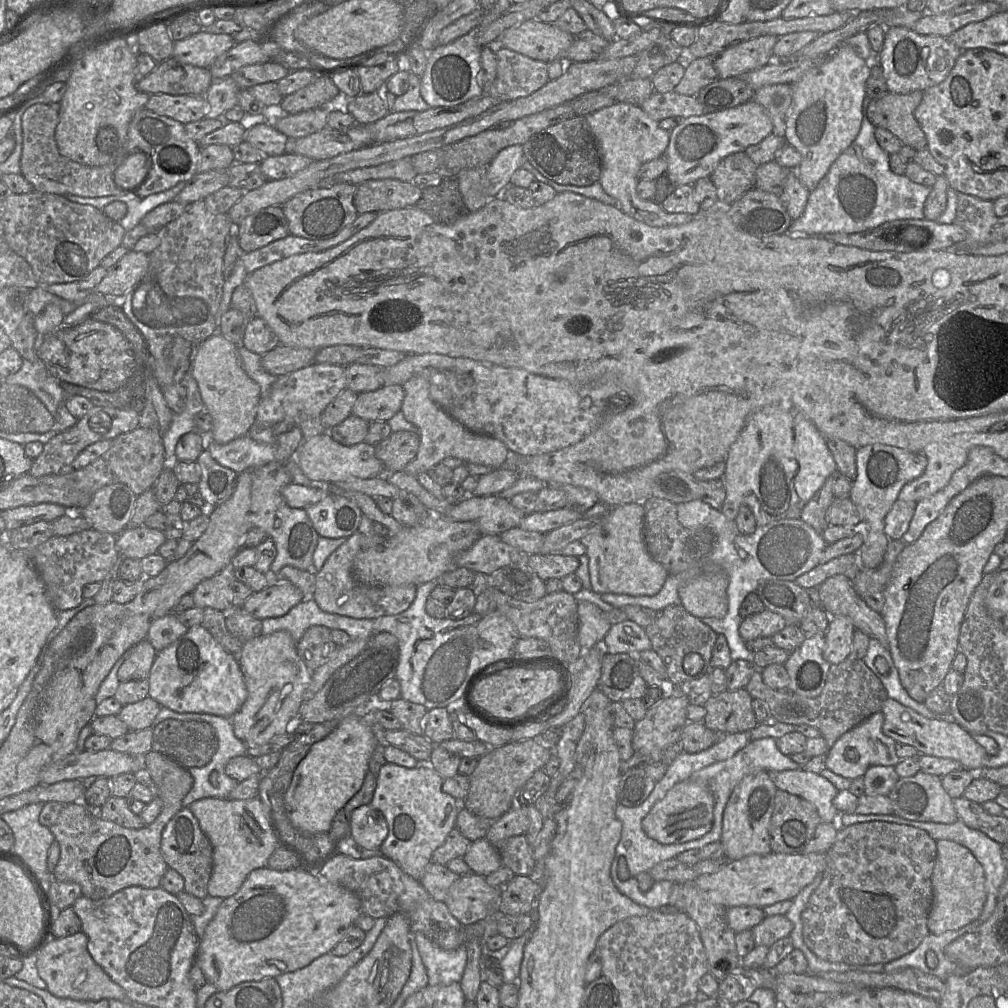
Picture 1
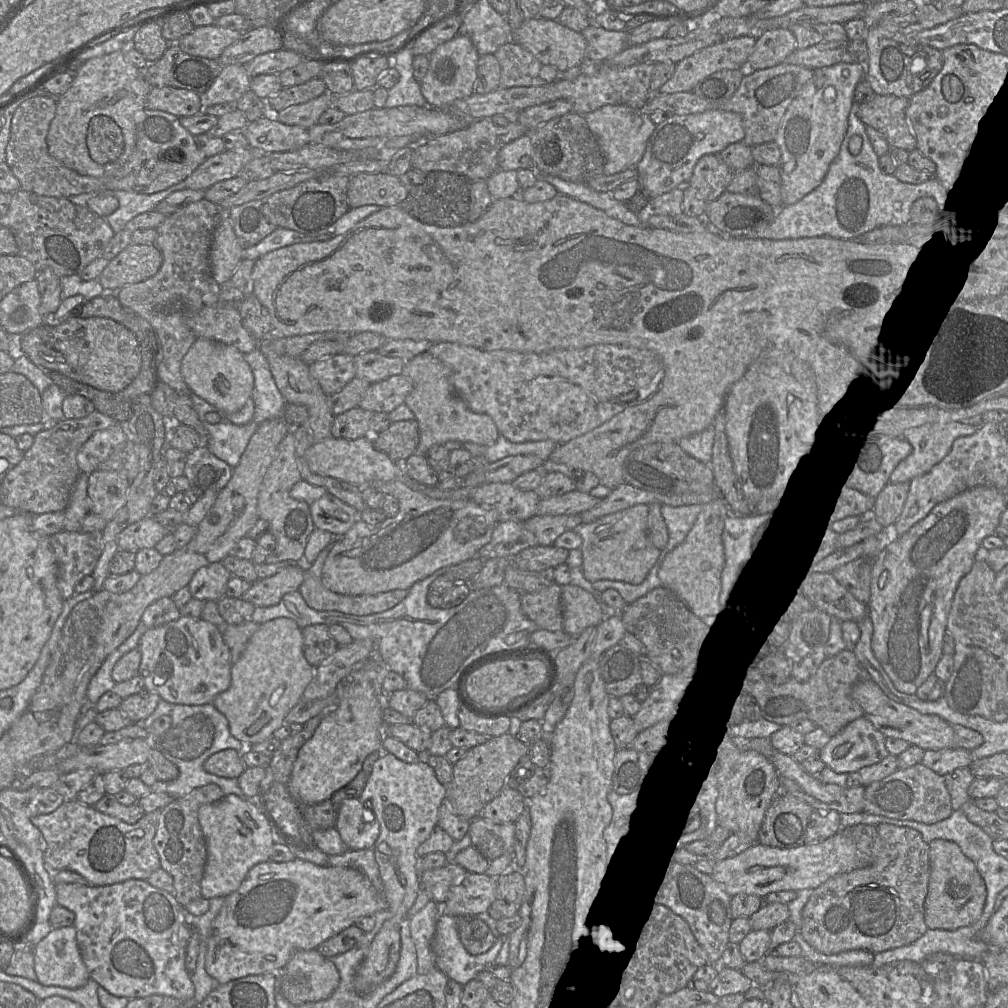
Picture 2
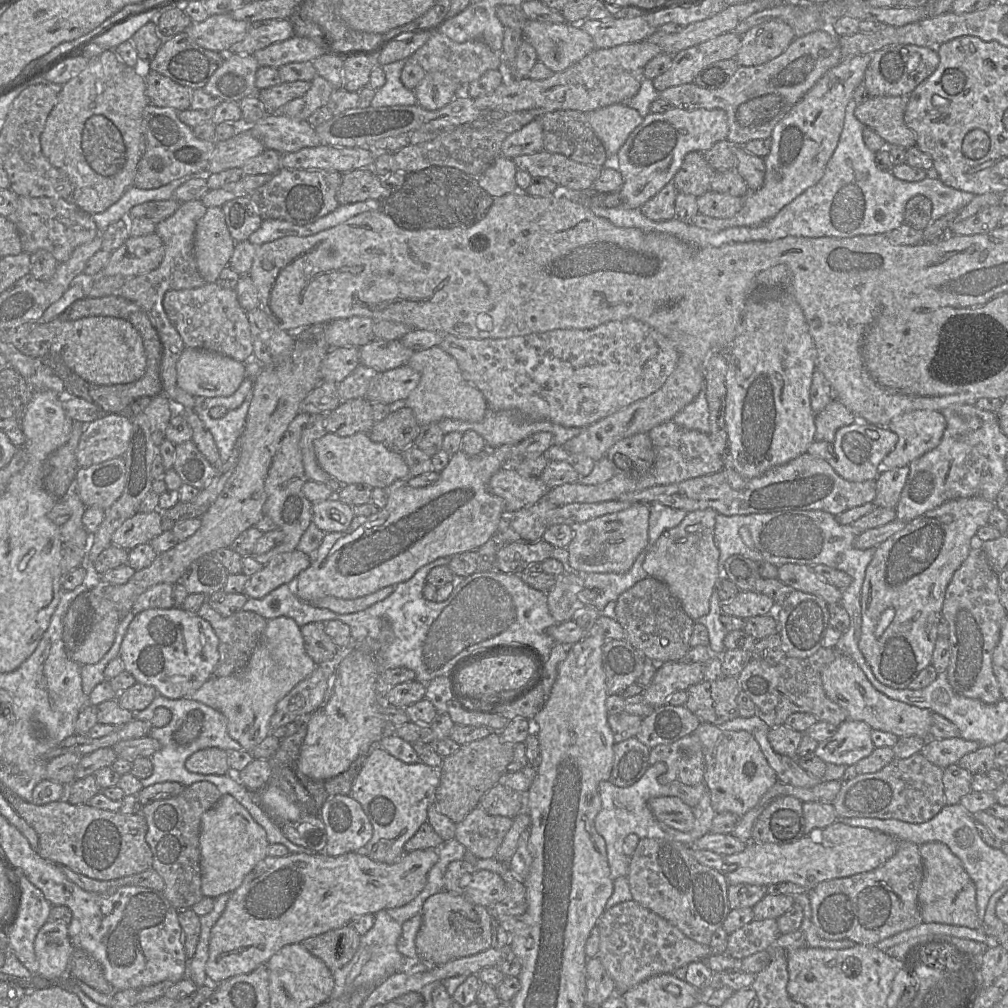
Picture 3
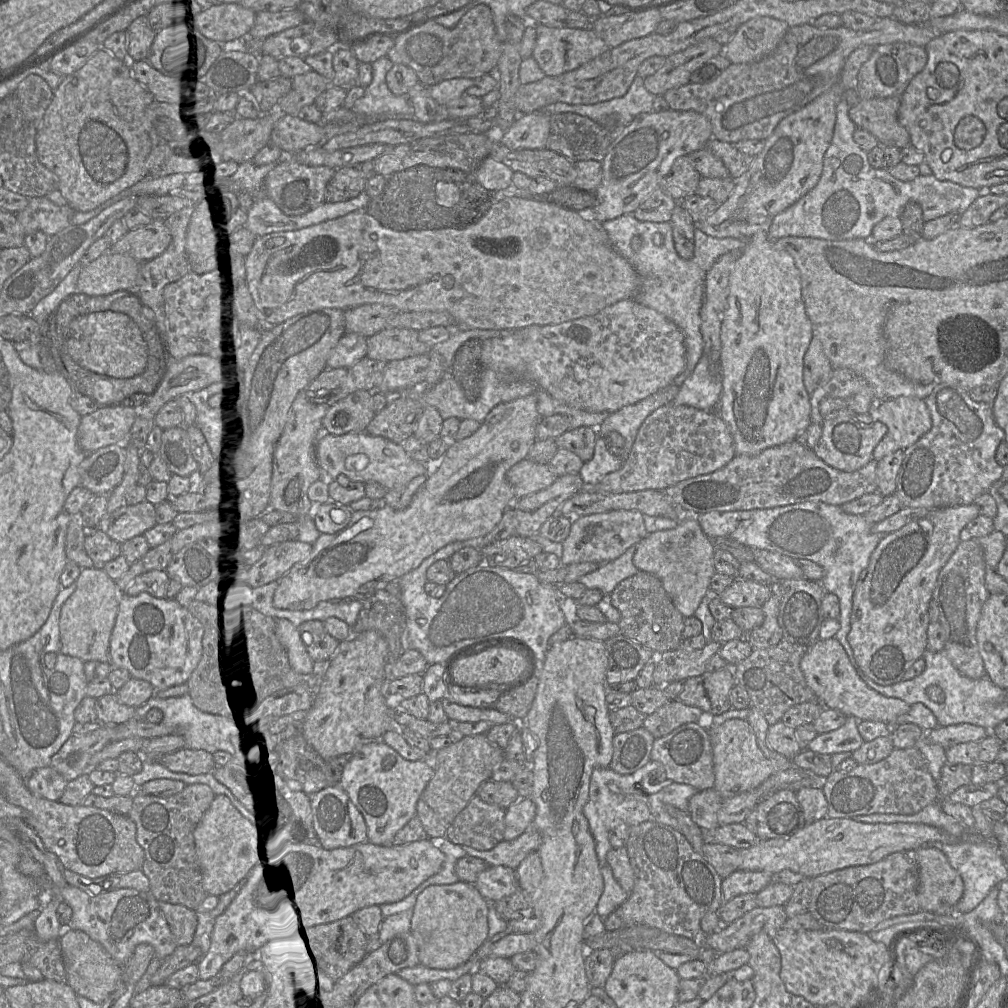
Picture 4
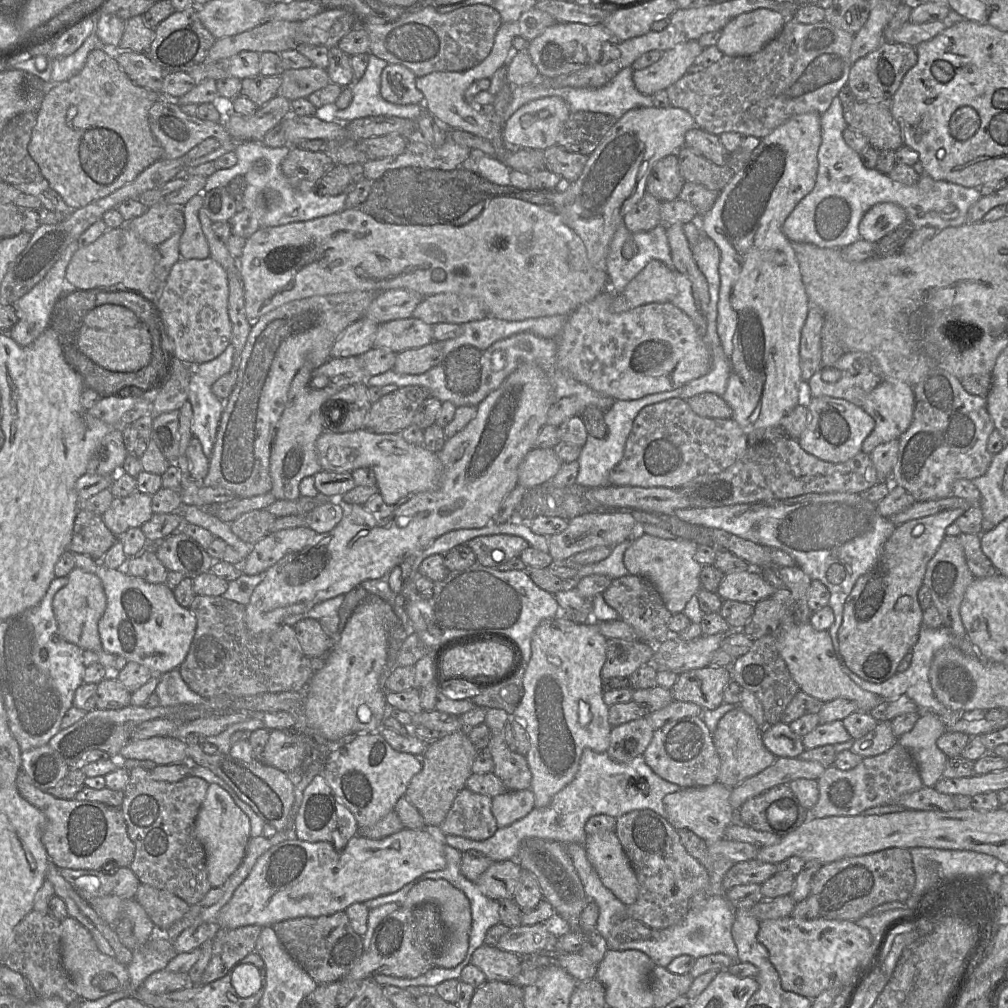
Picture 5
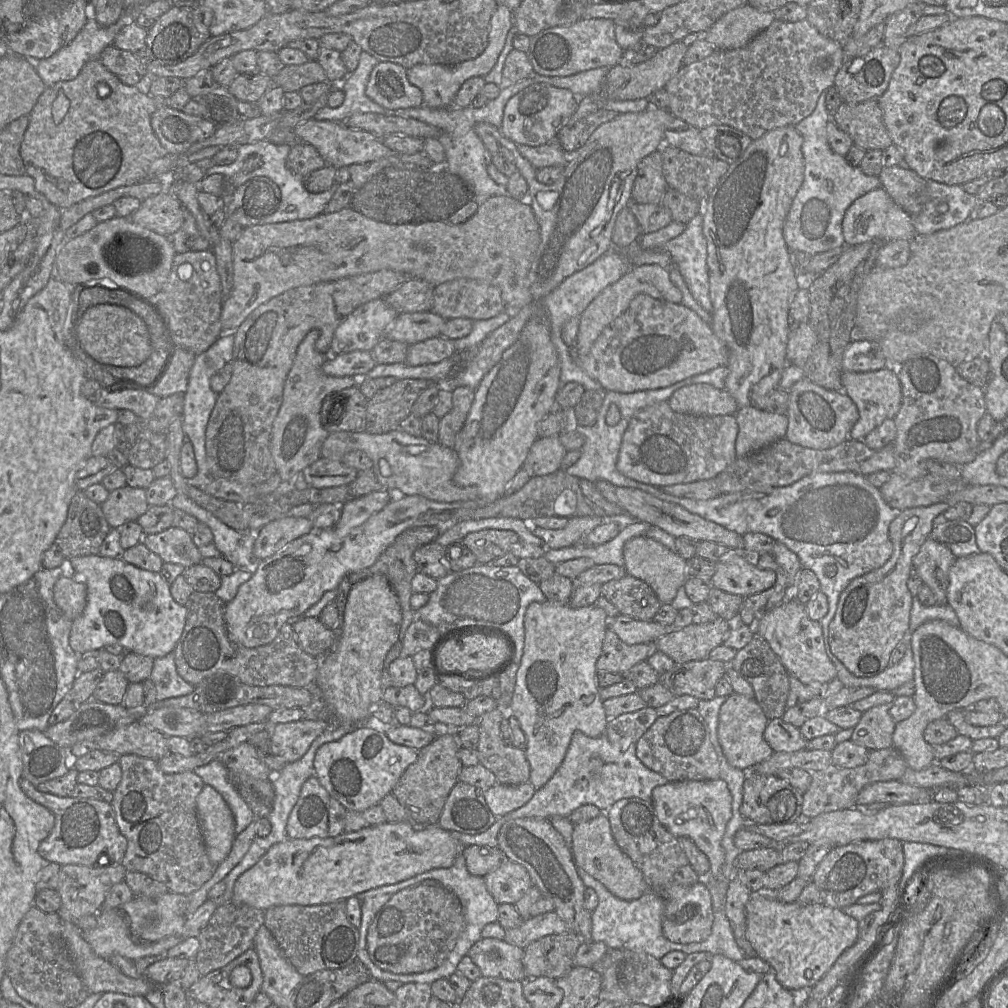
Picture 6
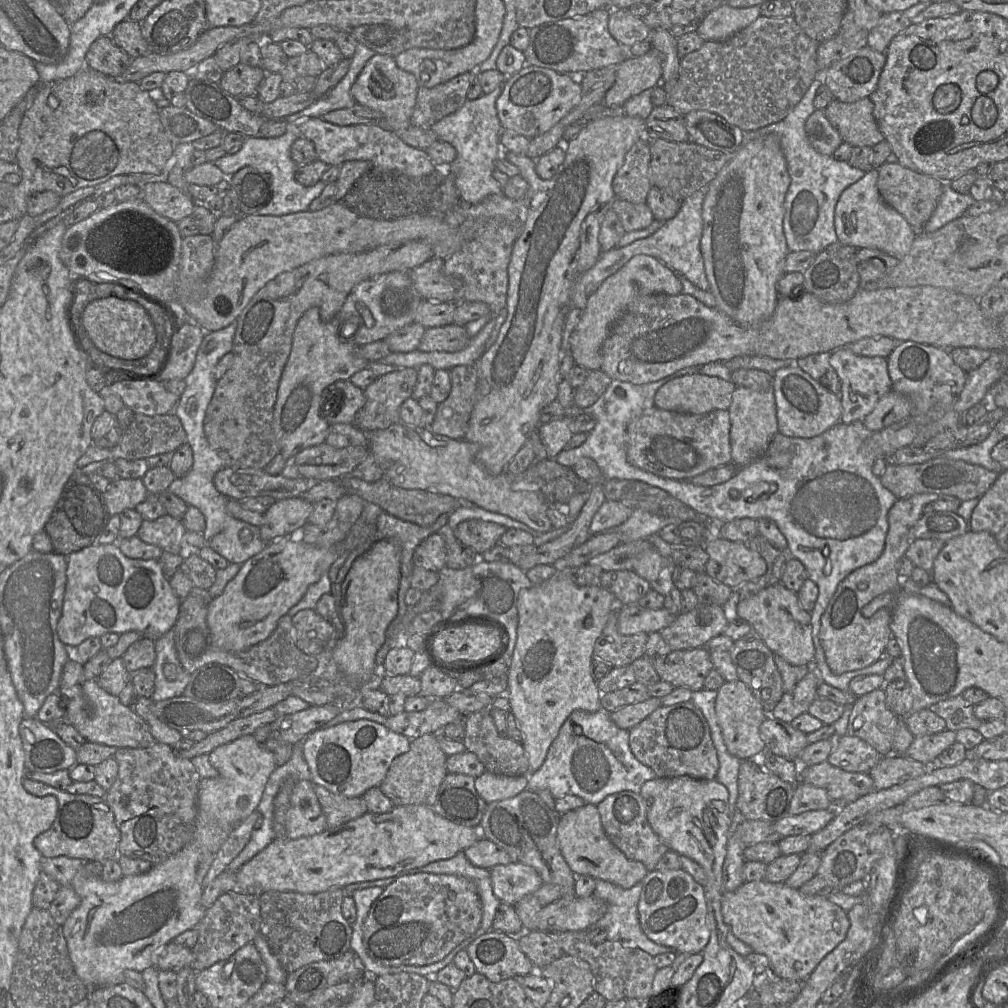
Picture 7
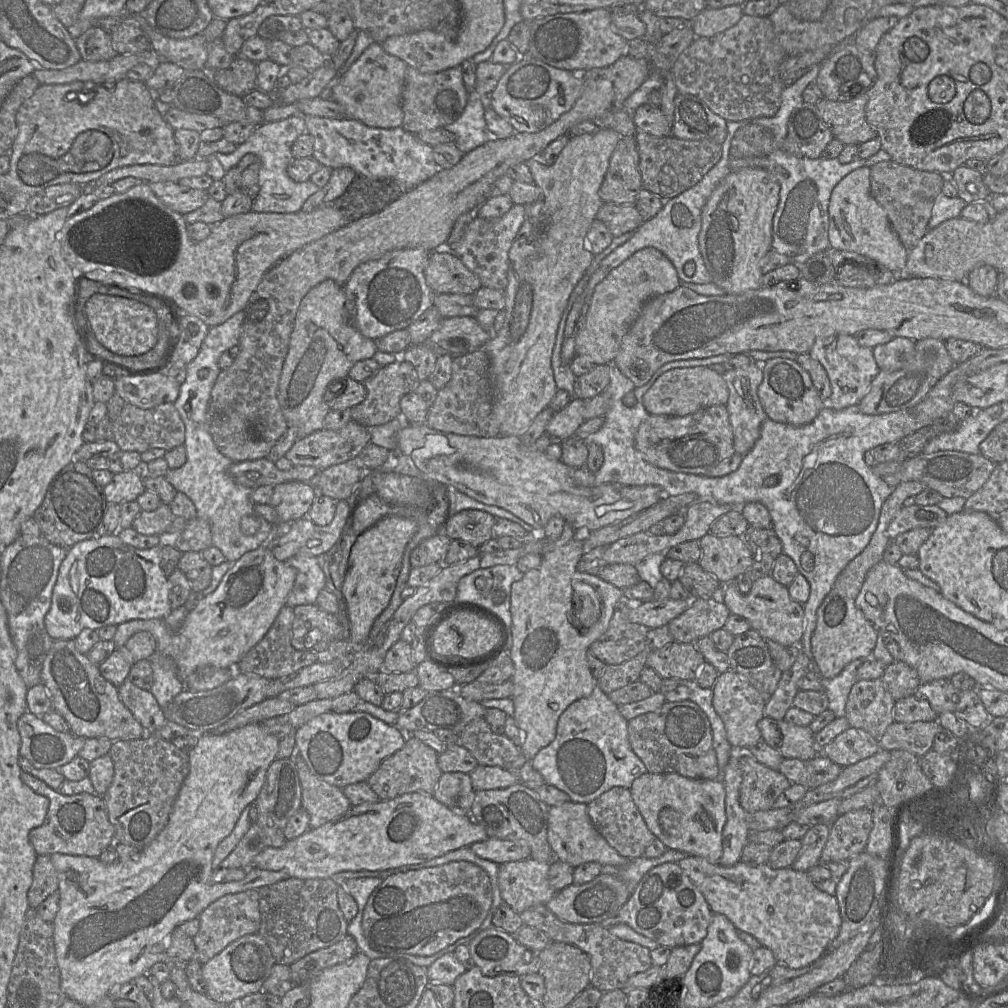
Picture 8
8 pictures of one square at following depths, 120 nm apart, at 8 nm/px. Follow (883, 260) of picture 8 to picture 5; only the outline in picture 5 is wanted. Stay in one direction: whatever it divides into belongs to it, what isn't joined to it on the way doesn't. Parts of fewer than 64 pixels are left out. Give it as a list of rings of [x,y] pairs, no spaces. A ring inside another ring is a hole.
[[[892,202],[872,206],[859,223],[859,233],[863,240],[877,243],[888,233],[907,222],[905,210]]]

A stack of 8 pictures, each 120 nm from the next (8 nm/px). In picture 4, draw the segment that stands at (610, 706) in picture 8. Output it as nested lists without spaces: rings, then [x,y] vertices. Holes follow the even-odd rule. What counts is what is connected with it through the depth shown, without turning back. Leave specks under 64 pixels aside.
[[[650,760],[628,775],[618,774],[610,767],[595,768],[591,775],[589,797],[583,807],[583,813],[595,840],[597,858],[603,865],[609,865],[607,853],[612,848],[609,831],[620,823],[631,826],[652,820],[681,832],[678,820],[667,813],[665,806],[670,804],[682,811],[688,811],[689,800],[697,791],[691,785],[668,779],[664,766],[658,761]],[[530,825],[516,839],[502,840],[490,850],[480,851],[465,845],[462,845],[462,849],[466,852],[466,855],[480,858],[489,866],[506,866],[516,870],[528,854],[538,852],[540,844],[540,833],[534,825]]]

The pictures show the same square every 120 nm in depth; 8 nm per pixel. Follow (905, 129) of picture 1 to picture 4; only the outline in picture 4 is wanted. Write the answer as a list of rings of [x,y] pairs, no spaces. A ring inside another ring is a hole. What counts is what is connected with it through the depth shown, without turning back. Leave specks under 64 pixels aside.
[[[900,97],[863,99],[849,108],[849,117],[858,128],[874,135],[883,147],[902,149],[910,145],[910,135],[898,121]]]

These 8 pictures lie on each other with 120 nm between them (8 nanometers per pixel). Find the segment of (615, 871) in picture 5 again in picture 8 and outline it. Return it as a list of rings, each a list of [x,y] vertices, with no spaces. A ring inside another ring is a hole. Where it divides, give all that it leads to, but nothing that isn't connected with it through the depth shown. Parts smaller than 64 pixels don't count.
[[[572,800],[550,806],[547,839],[554,858],[566,862],[574,868],[587,862],[598,862],[602,866],[623,867],[632,859],[619,854],[599,833],[589,817],[588,804]]]

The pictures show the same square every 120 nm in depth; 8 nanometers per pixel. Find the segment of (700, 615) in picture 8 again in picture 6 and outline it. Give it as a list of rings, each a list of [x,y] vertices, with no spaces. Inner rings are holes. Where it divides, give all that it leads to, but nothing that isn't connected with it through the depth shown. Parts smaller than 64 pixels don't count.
[[[717,617],[709,623],[692,623],[665,634],[656,641],[656,649],[675,663],[704,660],[714,648],[724,643],[728,632],[728,622]]]

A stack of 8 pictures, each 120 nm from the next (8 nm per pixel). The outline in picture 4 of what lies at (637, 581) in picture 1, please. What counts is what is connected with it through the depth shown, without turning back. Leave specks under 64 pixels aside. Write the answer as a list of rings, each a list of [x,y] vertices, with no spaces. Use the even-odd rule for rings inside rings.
[[[612,510],[571,518],[570,533],[562,542],[561,564],[569,566],[574,563],[595,562],[602,565],[617,559],[648,534],[643,516],[638,510]]]

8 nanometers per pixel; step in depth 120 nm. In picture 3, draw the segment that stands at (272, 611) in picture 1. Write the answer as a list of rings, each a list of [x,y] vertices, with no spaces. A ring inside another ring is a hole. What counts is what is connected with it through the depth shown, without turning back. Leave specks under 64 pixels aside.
[[[298,549],[279,554],[249,577],[244,593],[249,598],[263,598],[279,586],[292,583],[310,563],[310,556]]]

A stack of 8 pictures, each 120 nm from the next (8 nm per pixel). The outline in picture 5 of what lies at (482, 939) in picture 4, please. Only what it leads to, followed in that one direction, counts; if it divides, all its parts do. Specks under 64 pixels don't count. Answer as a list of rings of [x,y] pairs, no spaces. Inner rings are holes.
[[[427,879],[418,882],[410,889],[401,906],[410,909],[425,903],[433,903],[438,906],[441,920],[446,929],[446,941],[435,960],[435,966],[449,969],[454,968],[464,960],[469,947],[469,937],[472,927],[469,899],[461,890],[446,880]]]

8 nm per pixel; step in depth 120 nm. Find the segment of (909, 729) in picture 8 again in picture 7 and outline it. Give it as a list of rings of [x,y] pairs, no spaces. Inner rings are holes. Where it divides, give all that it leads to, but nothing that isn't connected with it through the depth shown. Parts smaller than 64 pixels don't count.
[[[948,729],[936,734],[916,736],[905,756],[923,764],[931,764],[956,741],[955,731]]]

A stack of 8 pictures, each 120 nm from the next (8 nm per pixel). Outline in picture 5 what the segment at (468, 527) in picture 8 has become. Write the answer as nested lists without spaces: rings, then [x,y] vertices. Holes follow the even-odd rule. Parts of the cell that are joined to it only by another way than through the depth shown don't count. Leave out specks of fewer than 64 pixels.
[[[509,534],[478,536],[467,542],[467,545],[481,565],[494,568],[519,557],[521,552],[530,546],[524,538]]]

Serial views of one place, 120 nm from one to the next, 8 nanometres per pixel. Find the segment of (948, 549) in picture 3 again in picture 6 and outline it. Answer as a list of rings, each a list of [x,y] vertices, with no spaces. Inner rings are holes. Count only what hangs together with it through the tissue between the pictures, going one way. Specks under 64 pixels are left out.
[[[938,502],[901,511],[889,526],[892,554],[888,561],[882,567],[853,579],[842,591],[835,616],[829,625],[828,640],[833,654],[853,675],[874,677],[883,672],[889,666],[893,650],[910,630],[913,597],[907,581],[913,573],[912,561],[922,544],[929,538],[935,518],[949,507],[945,502]]]

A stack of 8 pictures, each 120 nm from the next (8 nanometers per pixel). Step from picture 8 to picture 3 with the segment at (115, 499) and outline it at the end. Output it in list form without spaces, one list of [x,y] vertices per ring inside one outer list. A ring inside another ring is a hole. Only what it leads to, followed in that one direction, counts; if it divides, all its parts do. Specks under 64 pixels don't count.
[[[160,510],[148,513],[139,511],[113,533],[112,544],[129,551],[140,544],[150,543],[163,532],[161,518]]]

